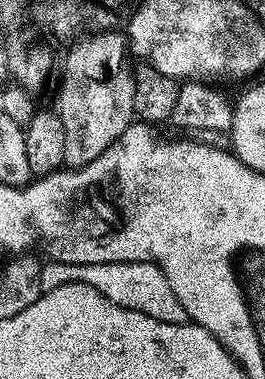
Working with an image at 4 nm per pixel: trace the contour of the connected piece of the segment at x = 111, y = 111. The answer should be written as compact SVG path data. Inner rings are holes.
M114 31L84 36L75 41L66 50L66 53L67 58L64 61L62 58L61 61L61 67L63 63L63 82L59 85L59 99L56 108L65 127L64 166L69 169L79 169L90 163L91 160L100 157L133 123L135 85L132 70L130 68L127 70L129 42L122 32Z

